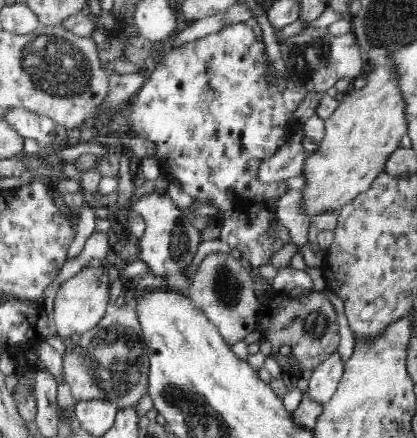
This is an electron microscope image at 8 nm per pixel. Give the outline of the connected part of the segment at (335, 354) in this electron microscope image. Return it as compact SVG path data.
M337 346L314 368L308 388L315 399L319 399L324 404L335 392L344 373L343 364L345 364L345 358L341 354L341 346Z

